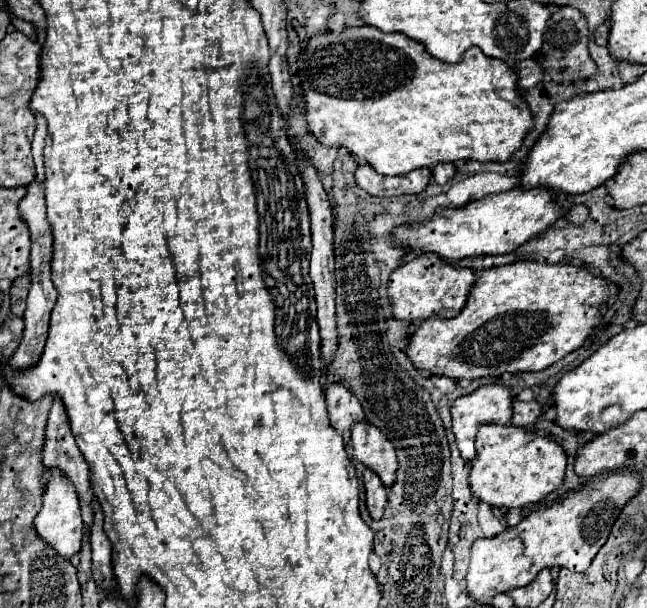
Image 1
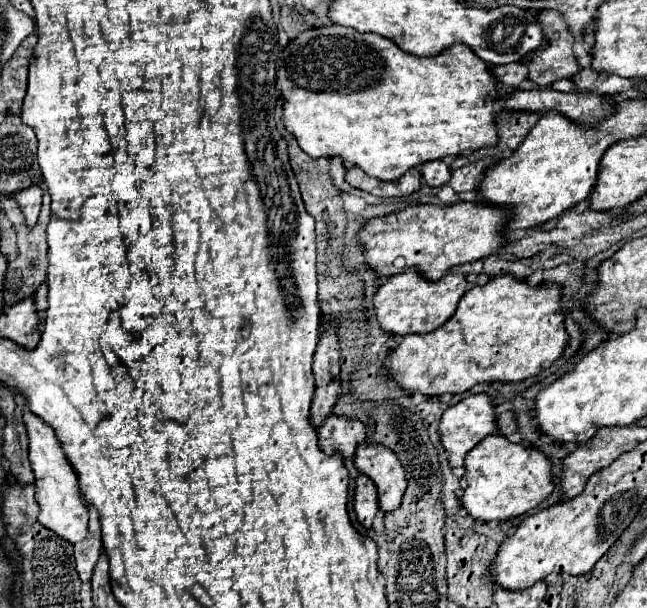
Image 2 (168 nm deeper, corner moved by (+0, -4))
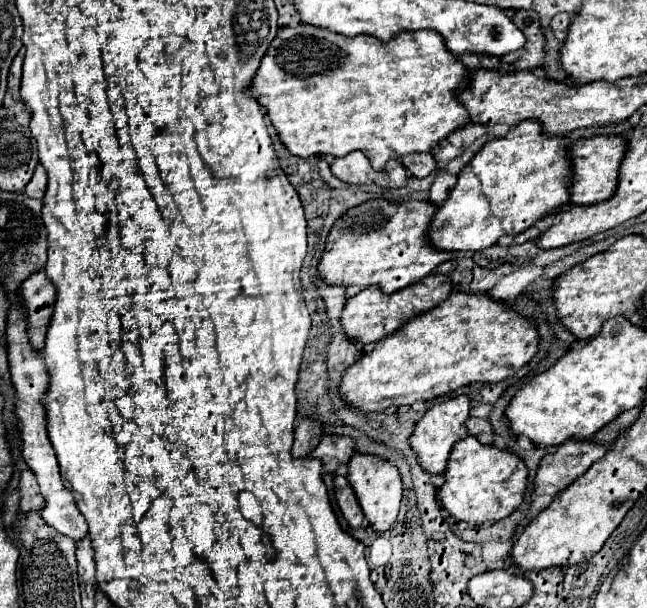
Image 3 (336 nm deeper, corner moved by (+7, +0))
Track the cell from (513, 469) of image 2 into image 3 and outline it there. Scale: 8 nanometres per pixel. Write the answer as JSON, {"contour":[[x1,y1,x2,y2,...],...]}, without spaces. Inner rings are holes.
{"contour":[[477,438,459,440,449,456,445,482,437,490,439,504,459,522,485,524,509,516,521,502,527,488,527,466,521,458,495,446,483,446]]}

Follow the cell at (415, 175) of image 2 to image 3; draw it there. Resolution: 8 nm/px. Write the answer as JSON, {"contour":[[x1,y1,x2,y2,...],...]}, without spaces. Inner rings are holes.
{"contour":[[353,152,343,158,335,158,331,164,331,172,347,184,379,184,379,186,389,184,387,174,373,170,369,158,361,152]]}

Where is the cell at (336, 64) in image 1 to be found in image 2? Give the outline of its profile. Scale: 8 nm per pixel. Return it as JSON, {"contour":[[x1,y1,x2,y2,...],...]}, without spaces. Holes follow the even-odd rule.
{"contour":[[338,24,332,26,324,26,324,28,312,28,306,30,302,34,298,34,296,40,292,40,286,50,282,52,280,60,276,62,276,76,278,76,278,88,284,96,284,126,290,134,296,136,300,148,312,156,312,158,320,158,320,156,338,156,342,158,342,162,352,168,358,166,362,168,368,176,386,180,386,182,396,182,400,176,404,176,408,170,422,166,424,162,430,160,442,160,446,156,460,156,464,152,472,152,472,150,480,150,486,146,494,146,498,144,498,128,496,128,496,118,490,112,490,108,496,102,498,90,496,90,496,78,492,78,492,70,488,64,484,64,480,58,476,58,476,54,464,46,464,44,454,44,452,48,444,50,442,54,438,54,436,58,418,58,414,54,408,54,404,50,400,50,392,40,384,38,384,36,376,36,376,34,362,34,358,30,352,28,344,28]]}

